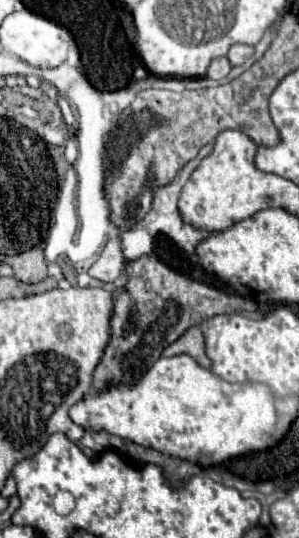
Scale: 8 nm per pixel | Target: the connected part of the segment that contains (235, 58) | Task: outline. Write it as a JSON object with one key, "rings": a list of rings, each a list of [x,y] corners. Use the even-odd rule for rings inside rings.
{"rings":[[[233,45],[230,47],[227,58],[233,67],[243,66],[255,54],[255,50],[249,50],[249,46],[251,45]]]}

